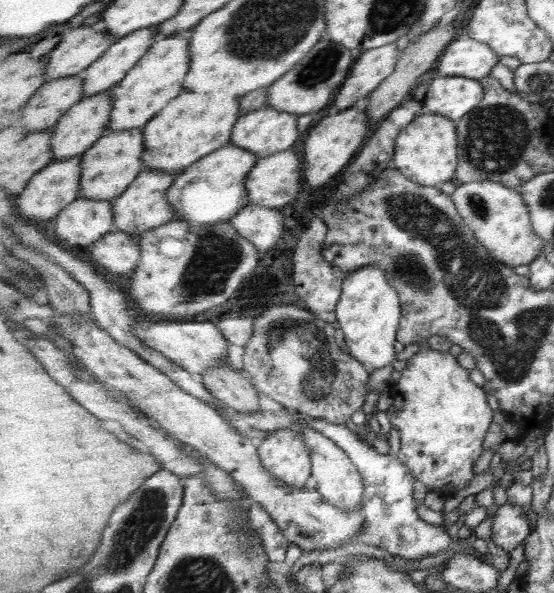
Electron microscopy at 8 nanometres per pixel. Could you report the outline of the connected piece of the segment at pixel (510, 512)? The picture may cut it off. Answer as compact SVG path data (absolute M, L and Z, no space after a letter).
M505 504L495 512L492 539L513 551L526 544L532 537L529 508L517 504Z

